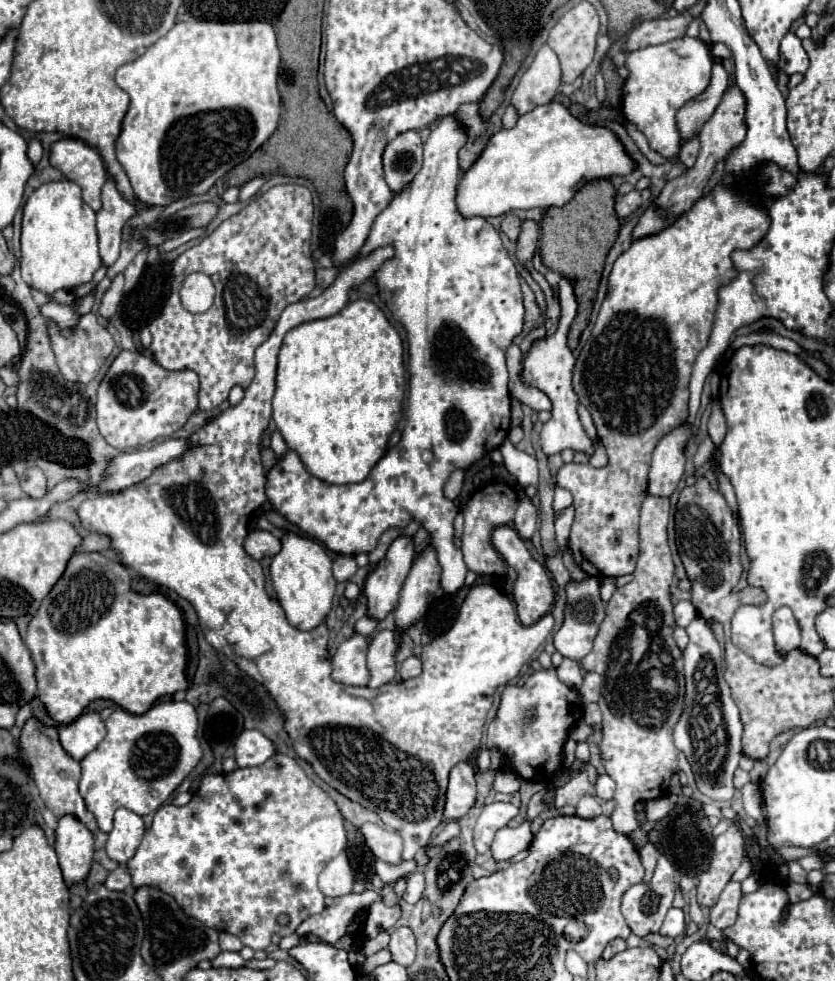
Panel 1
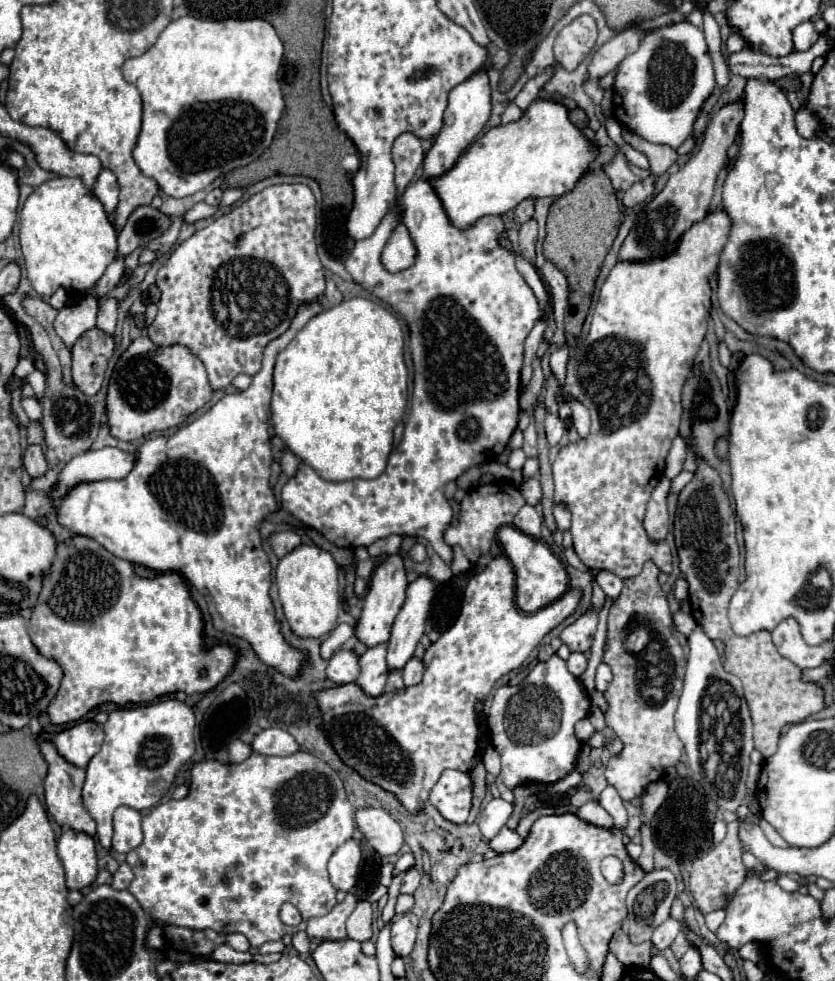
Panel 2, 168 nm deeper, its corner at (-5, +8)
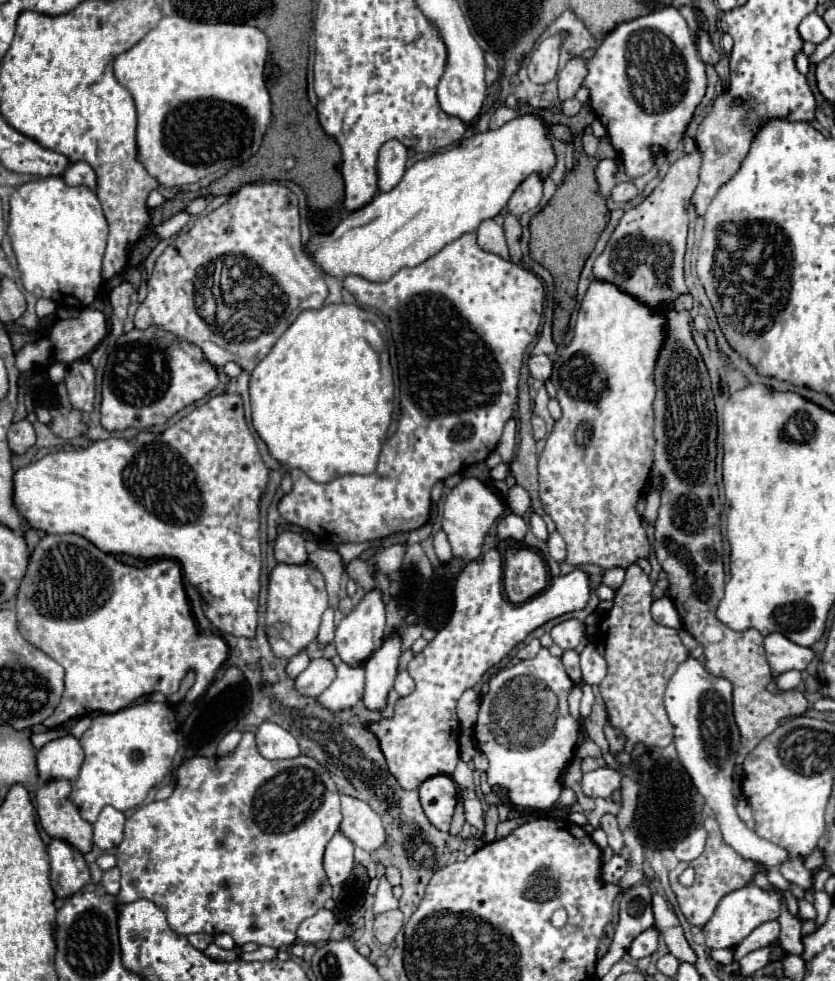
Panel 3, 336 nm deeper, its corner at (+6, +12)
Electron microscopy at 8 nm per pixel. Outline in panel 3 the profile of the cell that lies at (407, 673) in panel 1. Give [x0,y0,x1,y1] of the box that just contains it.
[395,672,415,696]

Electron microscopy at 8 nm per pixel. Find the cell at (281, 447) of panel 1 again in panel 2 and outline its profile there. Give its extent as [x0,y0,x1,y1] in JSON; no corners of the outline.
[280,446,298,478]

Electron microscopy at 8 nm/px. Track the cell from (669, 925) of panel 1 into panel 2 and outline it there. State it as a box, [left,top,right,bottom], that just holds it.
[652,916,682,950]

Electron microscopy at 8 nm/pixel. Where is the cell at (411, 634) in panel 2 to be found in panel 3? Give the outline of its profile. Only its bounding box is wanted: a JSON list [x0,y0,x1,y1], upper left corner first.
[363,636,401,712]

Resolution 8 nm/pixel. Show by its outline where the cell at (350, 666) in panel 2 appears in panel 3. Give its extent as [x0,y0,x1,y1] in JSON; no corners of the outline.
[295,658,335,698]

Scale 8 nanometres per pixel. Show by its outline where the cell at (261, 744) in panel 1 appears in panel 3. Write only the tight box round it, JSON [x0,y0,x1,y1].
[257,722,301,760]

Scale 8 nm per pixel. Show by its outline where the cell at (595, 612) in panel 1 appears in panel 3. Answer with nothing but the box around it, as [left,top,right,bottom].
[551,618,585,650]

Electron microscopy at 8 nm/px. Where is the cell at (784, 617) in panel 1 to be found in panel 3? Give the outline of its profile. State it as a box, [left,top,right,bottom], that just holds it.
[765,632,813,678]

